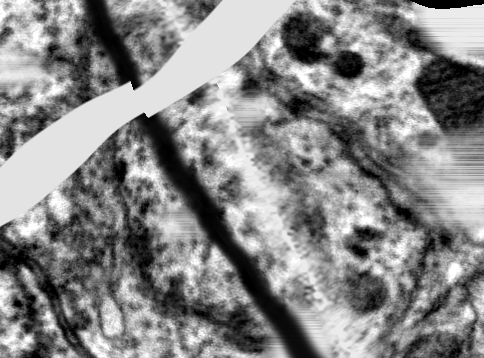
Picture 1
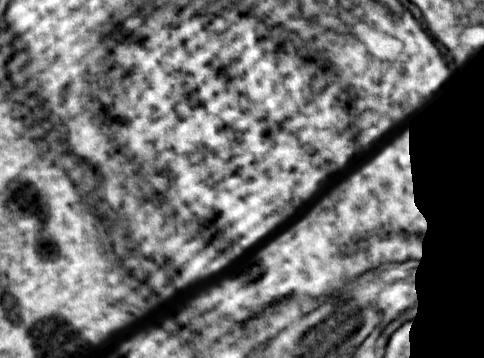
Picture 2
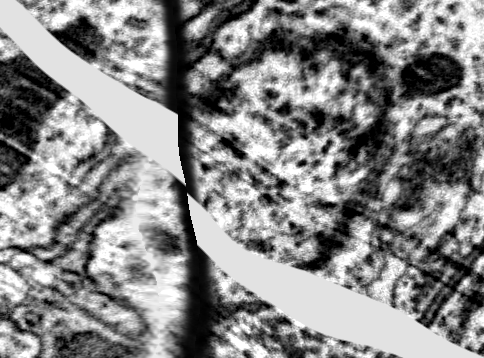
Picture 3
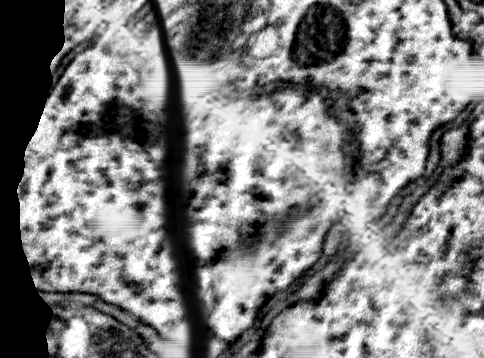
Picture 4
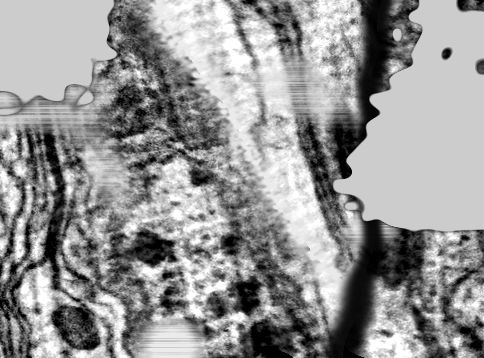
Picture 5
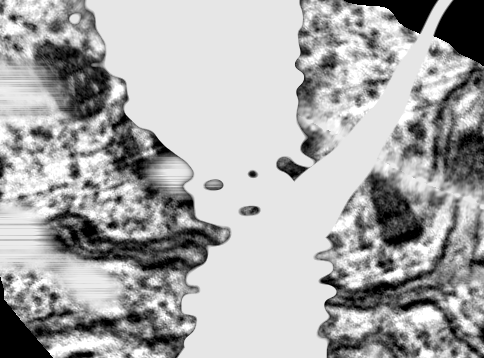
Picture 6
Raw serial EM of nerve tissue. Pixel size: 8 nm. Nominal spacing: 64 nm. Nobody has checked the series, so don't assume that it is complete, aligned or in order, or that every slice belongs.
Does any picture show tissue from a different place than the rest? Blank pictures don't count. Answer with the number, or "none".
5

